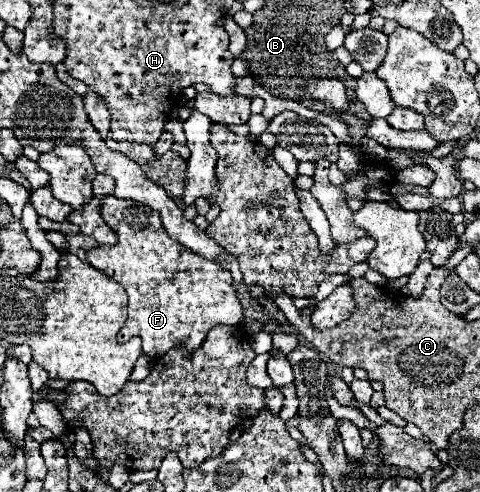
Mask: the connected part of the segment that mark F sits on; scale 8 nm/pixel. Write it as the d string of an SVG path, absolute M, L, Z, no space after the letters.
M103 196L101 216L115 230L119 240L115 246L95 246L87 250L87 262L127 290L128 316L117 334L119 342L141 336L147 356L163 356L177 344L193 352L215 324L241 322L243 308L231 288L231 272L171 240L155 210L141 202Z

